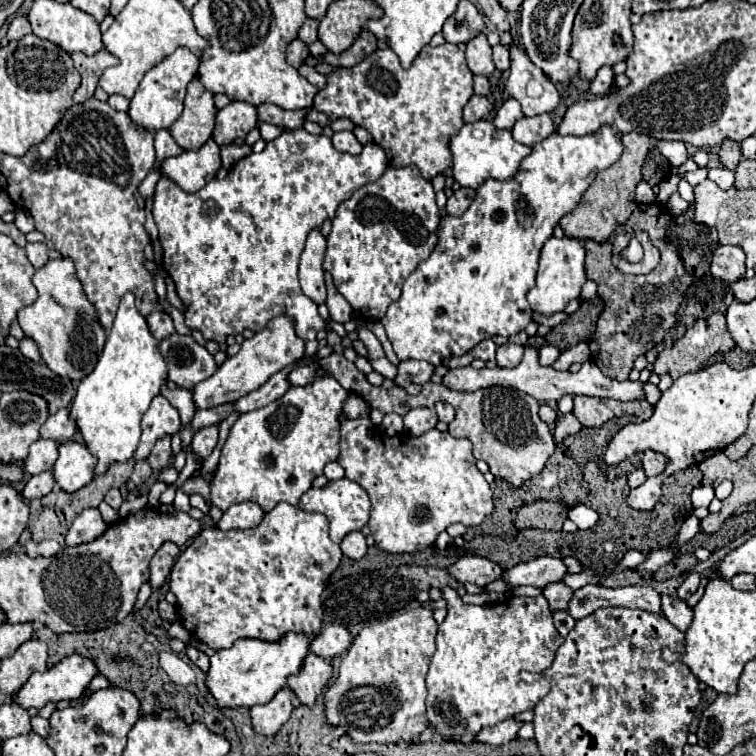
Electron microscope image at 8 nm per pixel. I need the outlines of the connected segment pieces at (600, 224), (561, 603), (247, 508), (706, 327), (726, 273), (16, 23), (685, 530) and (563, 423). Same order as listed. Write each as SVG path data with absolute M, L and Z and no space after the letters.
M628 133L622 137L622 157L606 171L600 171L594 183L586 189L582 201L578 207L564 215L560 219L560 227L568 237L580 237L580 239L594 239L598 243L606 241L612 231L622 225L630 217L630 205L634 201L634 189L642 181L642 165L646 159L646 153L650 149L650 137L642 133Z
M550 583L542 595L548 599L552 611L568 611L568 597L572 597L572 589L564 583Z
M244 501L244 503L232 505L222 515L222 519L216 523L216 527L224 529L224 531L230 531L230 529L252 529L262 519L264 519L264 511L260 509L260 505L254 503L254 501Z
M712 313L710 317L704 317L700 321L696 321L686 335L676 341L670 349L664 349L658 353L658 359L654 363L654 373L656 375L664 375L668 373L672 379L678 379L682 373L688 371L700 371L704 367L704 363L718 351L730 351L736 343L732 341L728 329L726 329L726 317L724 313Z
M720 245L714 251L712 263L710 263L710 273L722 281L738 281L746 273L744 265L744 251L734 245Z
M16 17L12 23L10 23L10 27L8 27L8 39L12 41L12 39L22 39L24 35L28 35L32 31L32 27L30 27L30 21L26 19L26 17Z
M690 515L690 517L684 521L684 525L680 527L680 535L678 535L678 541L676 541L676 543L682 545L682 543L690 541L698 531L700 531L700 519L694 517L694 515Z
M572 413L558 415L556 427L554 427L554 439L556 439L556 443L560 443L564 437L574 435L574 433L578 433L580 429L582 429L582 423L580 423Z

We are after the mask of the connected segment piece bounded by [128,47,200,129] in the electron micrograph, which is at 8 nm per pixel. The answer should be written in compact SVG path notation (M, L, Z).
M184 47L164 57L140 81L140 87L136 89L136 95L130 101L130 109L128 109L130 119L144 129L162 129L162 127L168 129L182 113L186 85L196 77L198 67L200 67L200 57L196 57L190 49L184 49Z

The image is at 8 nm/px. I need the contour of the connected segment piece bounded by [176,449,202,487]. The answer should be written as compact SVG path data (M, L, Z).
M188 449L188 451L186 451L186 465L184 465L184 469L180 471L180 477L178 477L176 485L180 487L192 473L200 471L200 467L202 467L202 461L196 457L196 453L192 453L192 449Z

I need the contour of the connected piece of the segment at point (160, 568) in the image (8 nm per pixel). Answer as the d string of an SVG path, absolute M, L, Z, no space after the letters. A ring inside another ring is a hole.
M164 543L156 551L156 555L150 561L150 585L152 585L152 589L158 589L158 587L164 585L178 553L180 553L180 547L174 545L174 543Z

